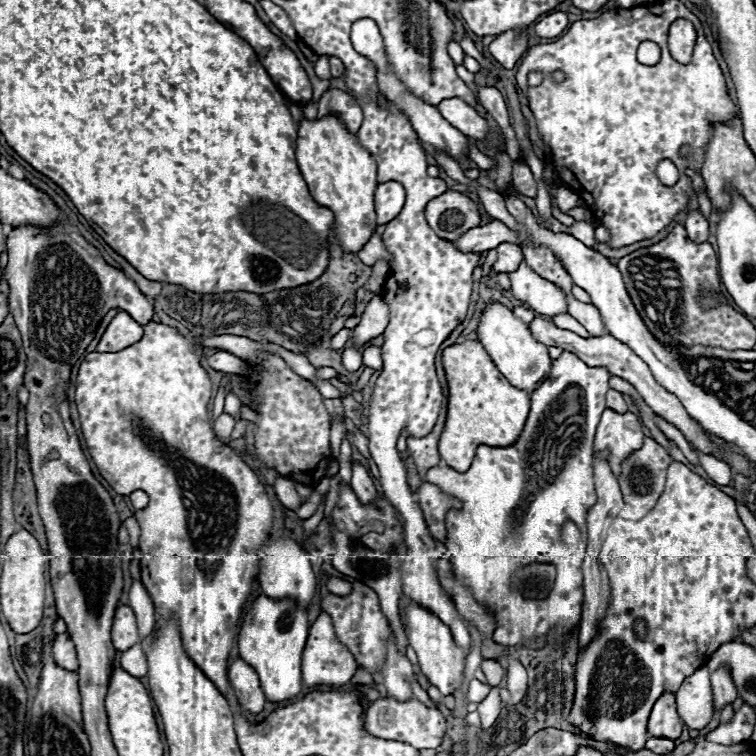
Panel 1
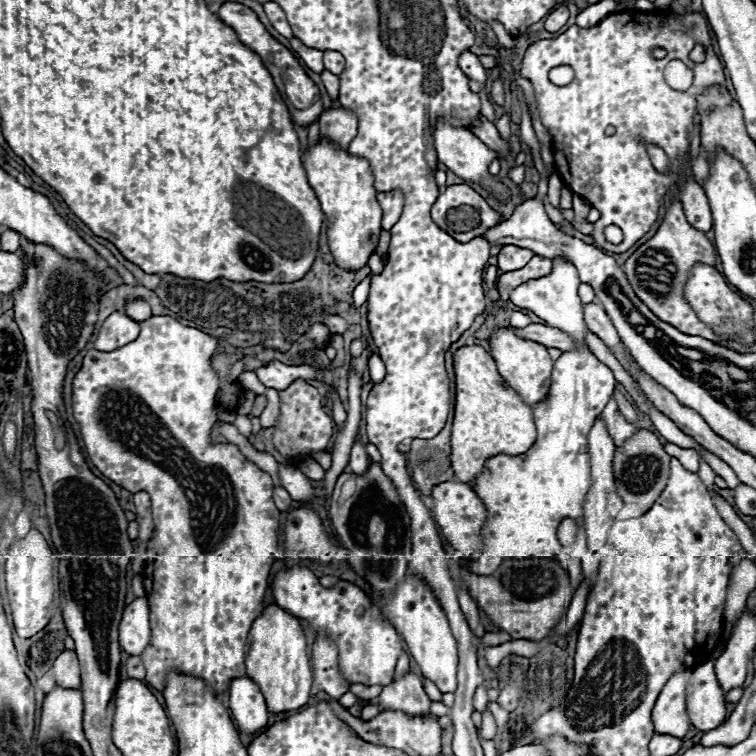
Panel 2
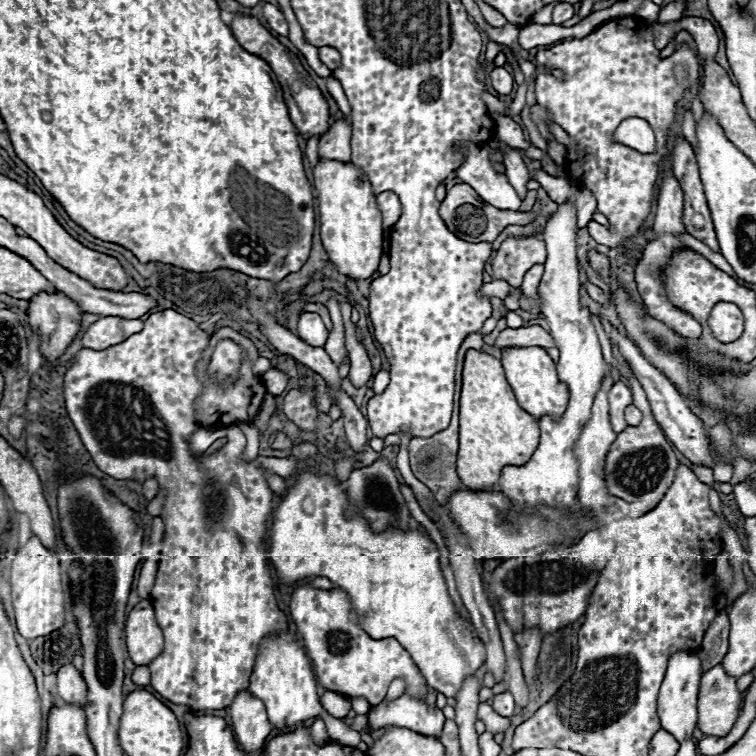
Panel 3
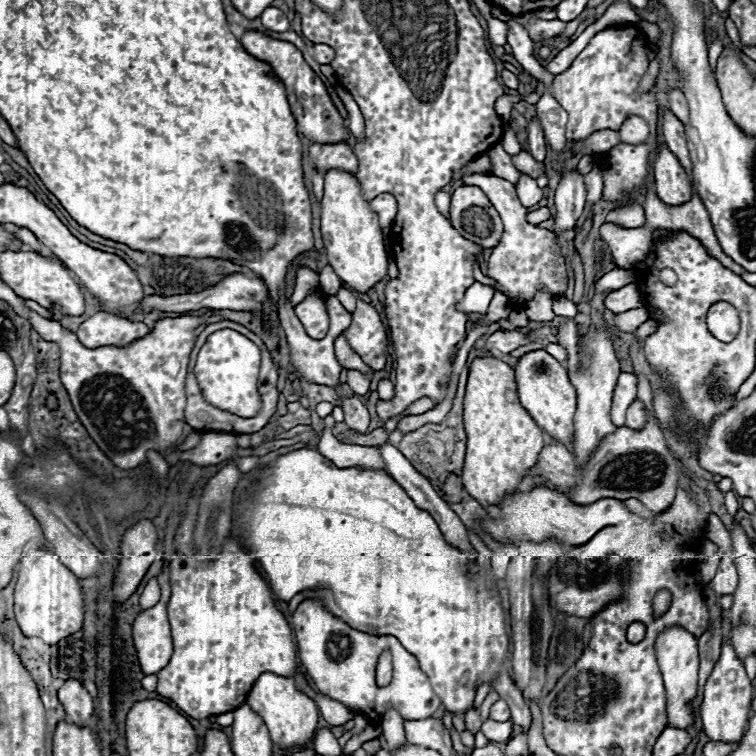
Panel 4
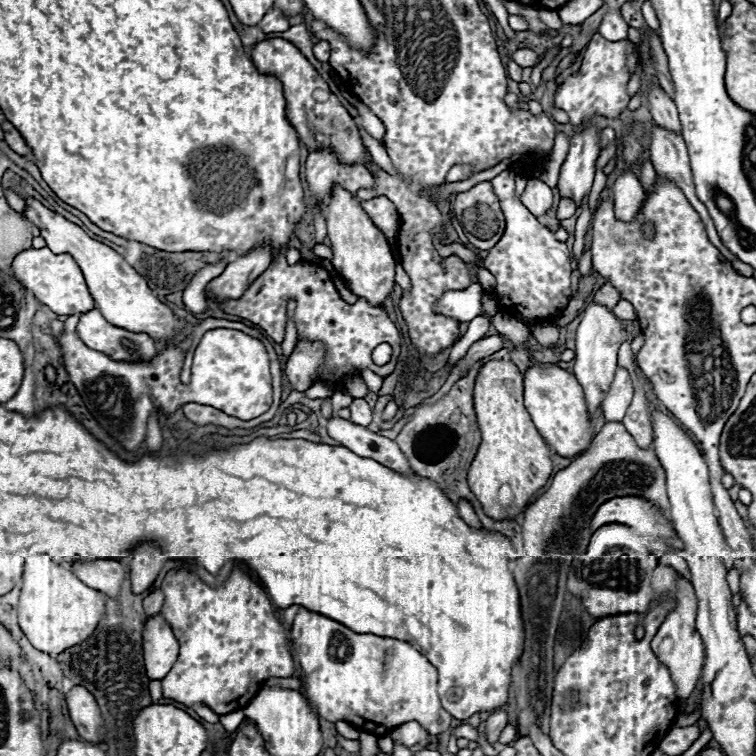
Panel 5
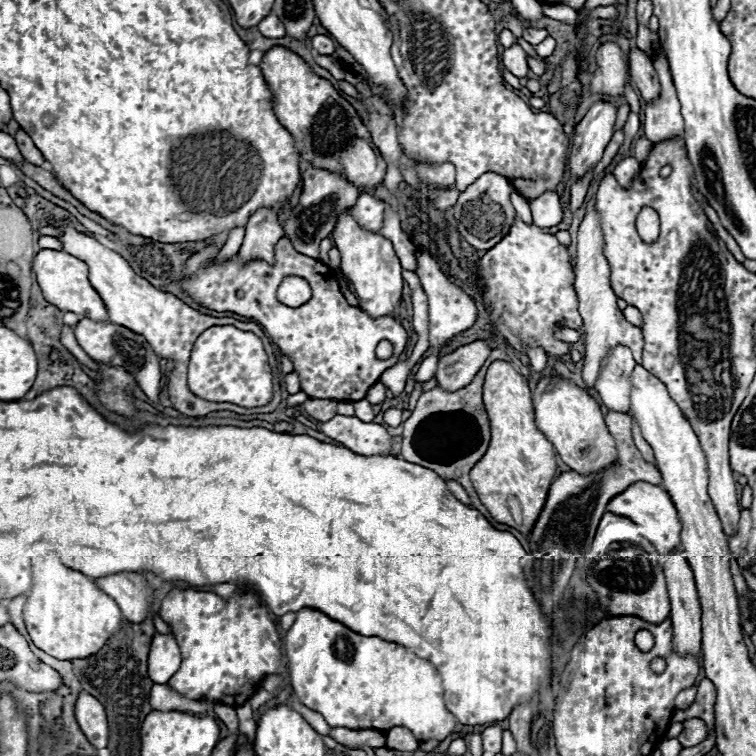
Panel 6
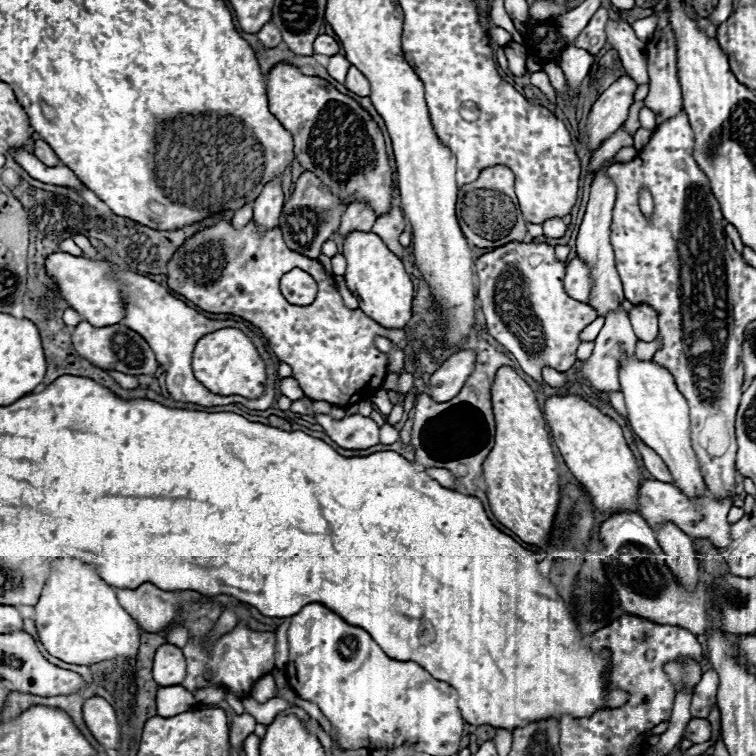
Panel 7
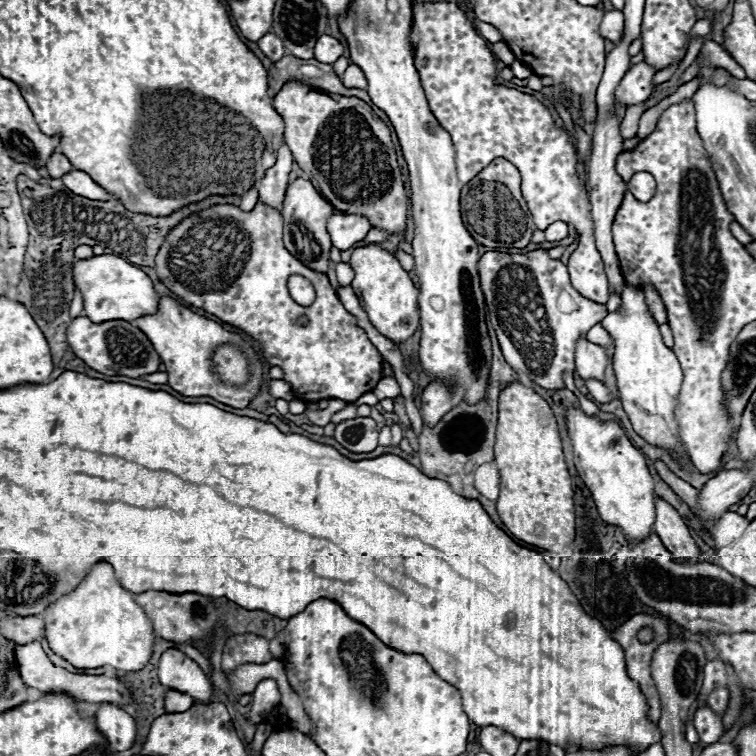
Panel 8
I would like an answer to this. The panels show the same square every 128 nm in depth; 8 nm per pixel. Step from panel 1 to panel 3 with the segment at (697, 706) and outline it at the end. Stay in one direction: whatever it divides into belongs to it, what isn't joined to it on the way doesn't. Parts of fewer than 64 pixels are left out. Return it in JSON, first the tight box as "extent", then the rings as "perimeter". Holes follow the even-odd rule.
{"extent":[698,664,742,736],"perimeter":[[[720,664],[702,672],[698,690],[698,728],[706,736],[724,736],[736,722],[740,702],[742,692],[736,688],[736,678],[728,676]]]}

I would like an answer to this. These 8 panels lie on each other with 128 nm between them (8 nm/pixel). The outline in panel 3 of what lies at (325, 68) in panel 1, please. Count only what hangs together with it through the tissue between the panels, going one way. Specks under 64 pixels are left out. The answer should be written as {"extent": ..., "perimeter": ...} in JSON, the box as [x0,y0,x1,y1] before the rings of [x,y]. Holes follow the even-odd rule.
{"extent":[326,76,350,116],"perimeter":[[[328,76],[328,78],[326,78],[326,88],[328,88],[330,96],[336,100],[340,112],[344,112],[346,116],[350,116],[350,104],[348,104],[348,100],[346,100],[346,96],[344,96],[344,90],[342,90],[340,82],[338,82],[334,76]]]}

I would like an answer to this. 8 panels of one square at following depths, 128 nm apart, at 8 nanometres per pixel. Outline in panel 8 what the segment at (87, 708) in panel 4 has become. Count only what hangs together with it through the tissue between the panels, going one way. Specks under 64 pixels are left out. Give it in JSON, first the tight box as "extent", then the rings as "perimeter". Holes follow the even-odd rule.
{"extent":[96,704,136,750],"perimeter":[[[98,704],[96,710],[96,726],[112,746],[112,750],[128,750],[136,738],[136,724],[132,716],[128,716],[116,704]]]}

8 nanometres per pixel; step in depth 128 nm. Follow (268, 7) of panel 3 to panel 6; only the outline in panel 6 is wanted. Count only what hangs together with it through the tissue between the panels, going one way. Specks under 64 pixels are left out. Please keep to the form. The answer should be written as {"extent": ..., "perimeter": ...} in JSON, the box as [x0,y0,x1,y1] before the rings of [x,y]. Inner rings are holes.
{"extent":[258,14,286,38],"perimeter":[[[274,14],[266,16],[266,18],[258,24],[258,30],[260,30],[262,36],[266,36],[266,38],[282,38],[282,36],[286,34],[284,24],[280,24],[280,20],[278,20]]]}

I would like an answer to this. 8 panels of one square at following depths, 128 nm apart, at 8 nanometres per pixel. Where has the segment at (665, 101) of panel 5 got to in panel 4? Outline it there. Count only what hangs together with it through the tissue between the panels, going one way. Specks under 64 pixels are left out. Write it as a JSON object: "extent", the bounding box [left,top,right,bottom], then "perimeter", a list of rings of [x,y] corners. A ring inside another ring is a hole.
{"extent":[662,110,692,176],"perimeter":[[[670,110],[662,112],[662,132],[664,132],[664,142],[670,148],[670,152],[678,158],[678,162],[682,164],[686,174],[692,176],[692,162],[690,162],[688,148],[686,148],[684,126],[682,126],[682,122]]]}

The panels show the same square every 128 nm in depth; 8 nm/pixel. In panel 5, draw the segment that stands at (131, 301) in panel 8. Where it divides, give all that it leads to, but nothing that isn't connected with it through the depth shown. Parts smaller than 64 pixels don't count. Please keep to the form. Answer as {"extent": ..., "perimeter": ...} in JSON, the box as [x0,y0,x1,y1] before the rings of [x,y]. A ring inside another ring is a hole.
{"extent":[12,248,94,316],"perimeter":[[[28,248],[14,258],[12,274],[26,290],[36,296],[36,300],[46,304],[52,312],[60,316],[86,314],[94,308],[94,300],[86,288],[84,276],[74,258],[68,254],[54,254],[48,248]]]}

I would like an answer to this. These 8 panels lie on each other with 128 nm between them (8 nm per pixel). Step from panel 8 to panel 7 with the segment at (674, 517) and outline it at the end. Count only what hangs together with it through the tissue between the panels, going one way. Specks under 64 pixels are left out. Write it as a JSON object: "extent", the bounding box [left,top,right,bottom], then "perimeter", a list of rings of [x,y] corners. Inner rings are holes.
{"extent":[656,524,698,592],"perimeter":[[[664,524],[656,532],[656,538],[664,552],[666,564],[672,570],[678,584],[686,592],[694,590],[698,582],[698,562],[696,562],[692,538],[684,534],[680,528],[676,528],[674,524]]]}

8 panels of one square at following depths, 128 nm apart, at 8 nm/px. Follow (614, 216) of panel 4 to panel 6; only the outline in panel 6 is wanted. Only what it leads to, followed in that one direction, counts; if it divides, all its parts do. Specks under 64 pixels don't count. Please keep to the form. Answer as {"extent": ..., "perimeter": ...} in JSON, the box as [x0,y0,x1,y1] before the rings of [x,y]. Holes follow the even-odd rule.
{"extent":[614,158,640,188],"perimeter":[[[624,158],[614,168],[614,176],[622,188],[630,188],[634,178],[638,176],[638,172],[640,172],[640,164],[636,158]]]}

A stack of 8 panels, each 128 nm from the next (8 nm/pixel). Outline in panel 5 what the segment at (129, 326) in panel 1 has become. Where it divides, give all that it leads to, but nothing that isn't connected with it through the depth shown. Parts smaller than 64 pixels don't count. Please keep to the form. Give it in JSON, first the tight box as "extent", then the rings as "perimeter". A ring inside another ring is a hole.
{"extent":[78,310,156,360],"perimeter":[[[98,310],[80,316],[78,336],[88,348],[104,352],[112,360],[146,360],[156,354],[156,342],[148,334],[112,326]]]}

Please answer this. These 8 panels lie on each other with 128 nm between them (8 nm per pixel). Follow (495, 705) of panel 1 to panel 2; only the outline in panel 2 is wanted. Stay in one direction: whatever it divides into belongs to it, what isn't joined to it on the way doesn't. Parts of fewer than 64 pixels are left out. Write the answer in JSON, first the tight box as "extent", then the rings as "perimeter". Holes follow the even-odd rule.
{"extent":[482,708,496,738],"perimeter":[[[486,708],[482,712],[482,736],[484,738],[494,738],[494,734],[496,734],[496,722],[494,722],[490,710]]]}

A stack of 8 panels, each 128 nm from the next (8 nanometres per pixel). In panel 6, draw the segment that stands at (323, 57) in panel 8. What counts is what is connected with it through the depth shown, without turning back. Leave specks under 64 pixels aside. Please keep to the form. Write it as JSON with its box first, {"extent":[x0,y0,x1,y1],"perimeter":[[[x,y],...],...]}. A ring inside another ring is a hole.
{"extent":[312,34,336,56],"perimeter":[[[316,34],[312,38],[312,46],[314,46],[314,50],[318,50],[318,54],[324,54],[324,56],[332,56],[334,48],[336,48],[334,40],[328,36],[322,36],[322,34]]]}

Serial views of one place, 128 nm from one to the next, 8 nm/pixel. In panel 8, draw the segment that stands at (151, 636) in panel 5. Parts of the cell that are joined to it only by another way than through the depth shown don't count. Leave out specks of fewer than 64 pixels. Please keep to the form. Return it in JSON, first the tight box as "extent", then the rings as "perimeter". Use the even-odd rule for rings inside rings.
{"extent":[158,648,214,702],"perimeter":[[[168,648],[160,656],[158,678],[160,678],[160,684],[178,692],[186,692],[198,702],[210,700],[214,690],[212,682],[206,678],[200,666],[176,648]]]}

